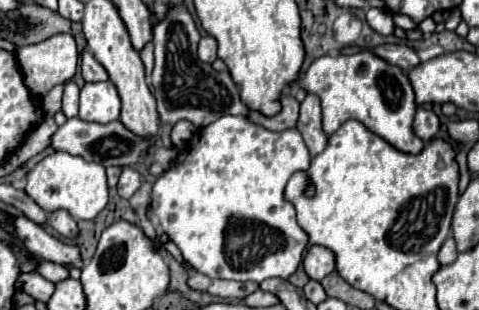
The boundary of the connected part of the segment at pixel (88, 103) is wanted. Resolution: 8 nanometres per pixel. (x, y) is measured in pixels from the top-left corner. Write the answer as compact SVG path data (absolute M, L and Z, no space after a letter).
M112 81L84 83L80 89L80 113L82 121L110 123L120 117L120 97Z

